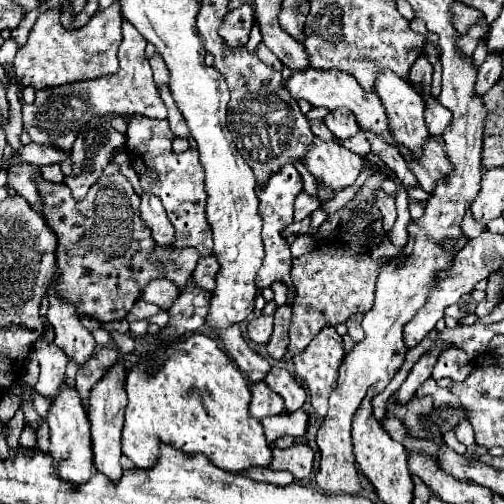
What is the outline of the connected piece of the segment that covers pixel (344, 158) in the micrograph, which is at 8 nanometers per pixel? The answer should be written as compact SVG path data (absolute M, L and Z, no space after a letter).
M317 137L303 163L319 183L339 191L357 181L363 171L365 157L339 147L337 143L325 143Z

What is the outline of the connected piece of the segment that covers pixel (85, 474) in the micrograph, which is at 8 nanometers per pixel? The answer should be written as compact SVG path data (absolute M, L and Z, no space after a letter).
M67 383L61 385L61 393L57 393L57 397L53 397L53 401L51 401L51 409L47 413L47 423L51 429L49 451L57 461L57 473L75 485L89 481L89 477L93 475L93 469L95 469L93 453L91 453L89 417L87 417L87 409L83 407L83 399L75 387L69 387Z

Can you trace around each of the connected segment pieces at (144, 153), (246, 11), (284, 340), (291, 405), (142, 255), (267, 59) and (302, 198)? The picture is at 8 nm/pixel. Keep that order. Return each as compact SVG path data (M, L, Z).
M133 115L125 133L125 153L141 179L143 191L157 195L167 211L169 221L175 227L175 247L195 247L203 257L211 253L213 241L209 223L205 221L205 173L201 173L201 161L195 149L175 153L171 149L175 135L169 129L169 121L149 119Z
M243 3L237 9L229 11L225 15L223 27L219 31L219 35L225 39L225 43L229 47L237 47L237 45L245 45L253 27L253 7Z
M275 321L275 331L269 339L269 345L267 345L267 351L269 355L275 359L275 361L283 361L285 353L287 353L287 345L289 345L289 337L287 337L287 327L281 327L283 321Z
M271 367L271 371L267 373L265 379L267 379L265 383L275 393L279 393L283 397L283 401L285 401L285 413L293 413L293 411L297 411L297 409L303 407L307 393L305 393L303 385L287 369Z
M111 175L99 179L87 193L85 199L77 201L69 193L69 187L65 183L53 185L45 179L39 179L39 191L45 199L45 219L49 221L49 229L59 239L57 249L57 265L63 271L59 279L59 293L77 307L77 311L83 315L93 315L99 321L121 321L129 315L135 301L141 297L141 291L147 287L149 281L165 277L161 271L159 261L151 261L149 255L155 251L155 241L145 229L145 223L139 215L139 197L135 195L131 183L123 175Z
M263 42L257 46L256 54L258 58L265 64L277 69L277 71L282 70L282 62L266 47Z
M299 193L297 199L295 199L295 217L293 217L293 221L295 221L295 223L297 223L297 221L303 221L303 219L309 217L319 205L321 205L319 199L309 197L307 193Z

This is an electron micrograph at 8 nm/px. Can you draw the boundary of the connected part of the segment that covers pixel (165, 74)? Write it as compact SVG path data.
M155 53L155 57L153 59L149 59L149 63L151 63L151 69L153 69L153 73L155 73L155 85L161 89L161 87L167 87L169 85L169 69L167 69L167 65L163 63L163 59Z

